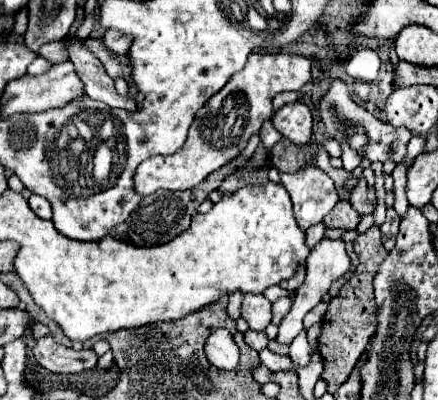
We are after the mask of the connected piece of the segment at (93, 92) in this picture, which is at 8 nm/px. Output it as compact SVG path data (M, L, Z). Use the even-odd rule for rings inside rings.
M77 29L69 35L73 43L69 45L69 59L75 65L75 71L79 73L81 81L85 83L87 97L95 101L103 101L109 107L119 107L125 111L139 111L141 103L135 103L133 99L127 99L115 91L114 81L106 73L104 65L85 47L83 41L77 39Z

